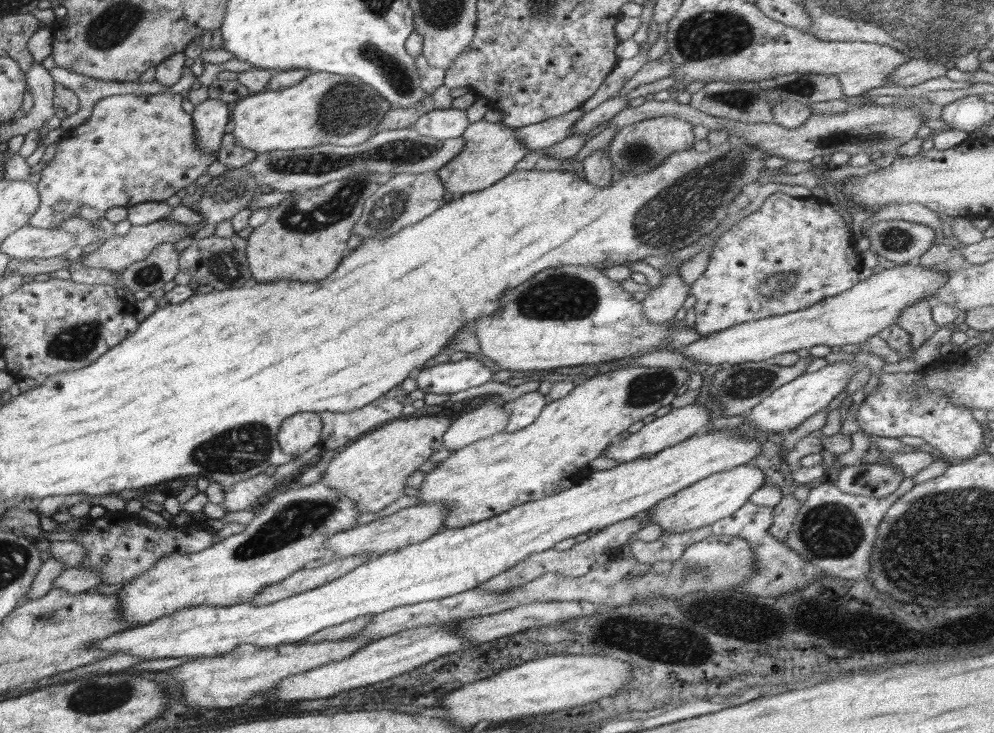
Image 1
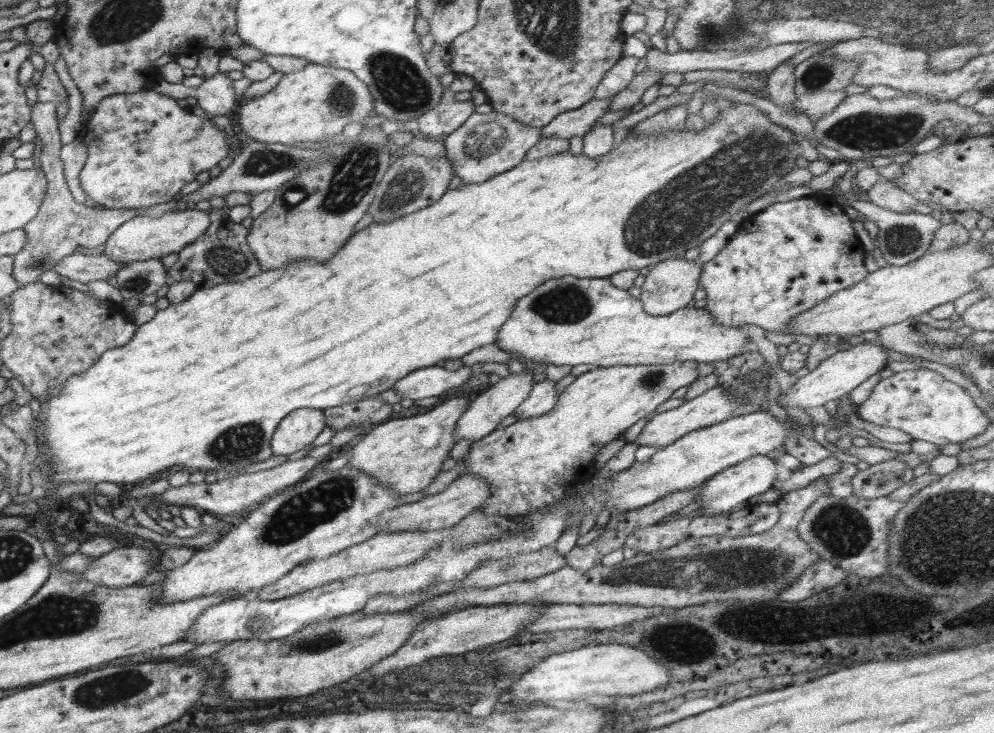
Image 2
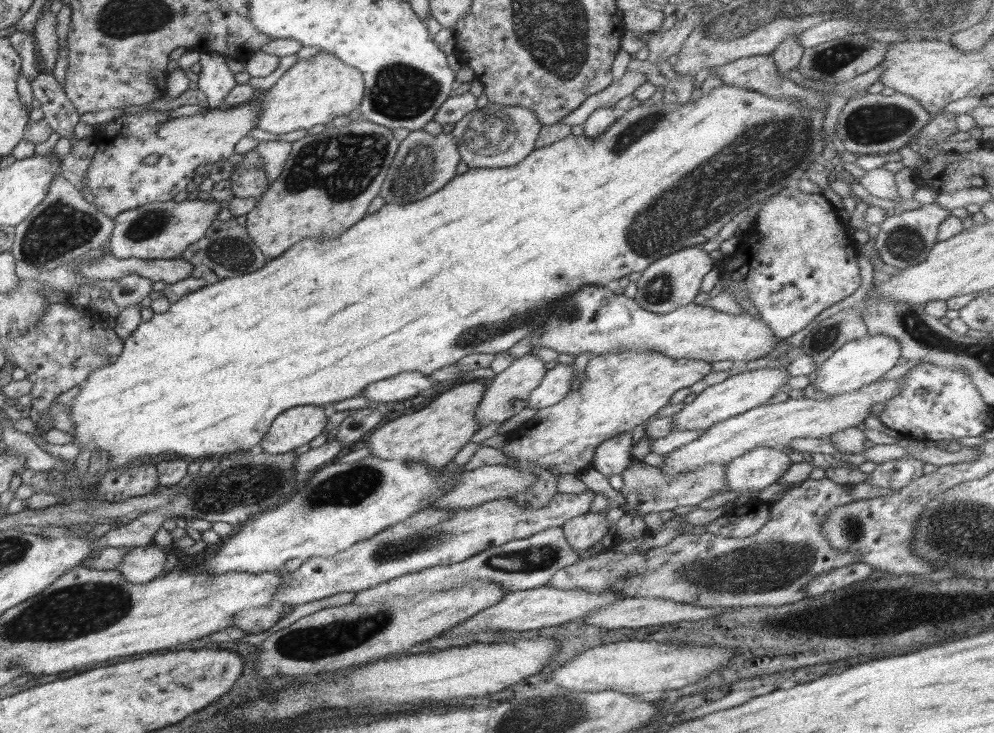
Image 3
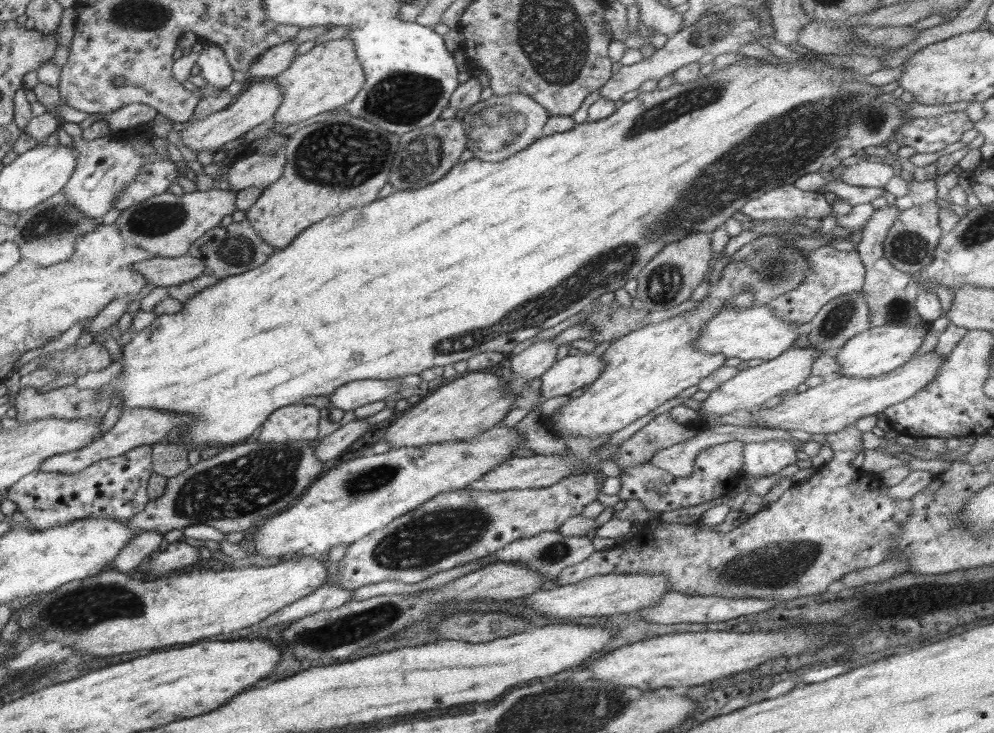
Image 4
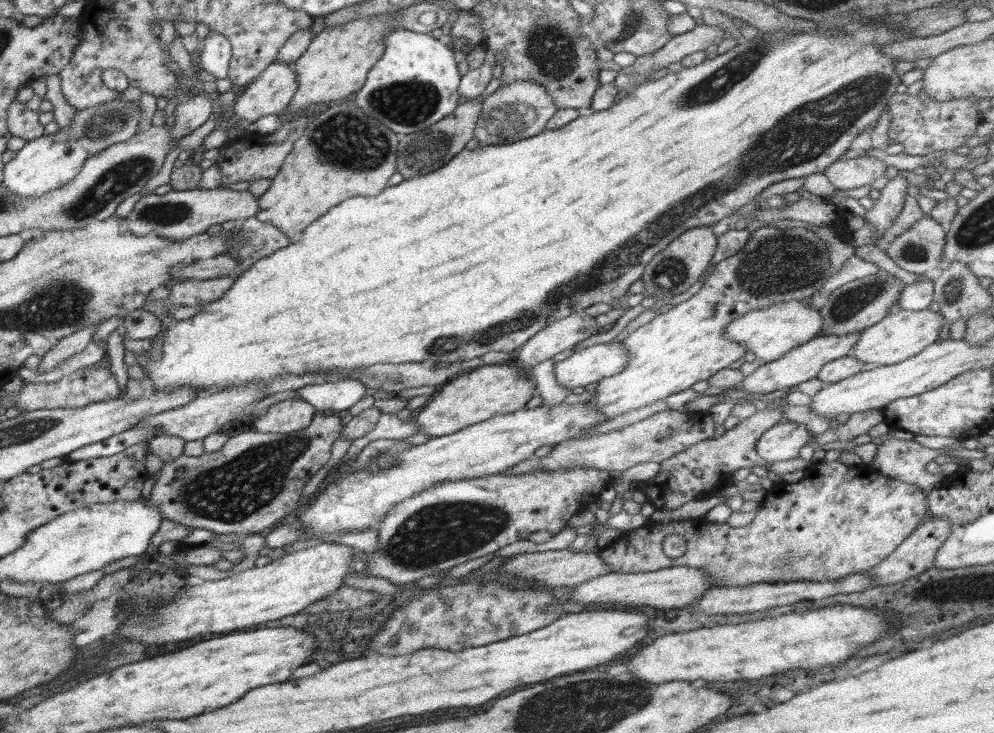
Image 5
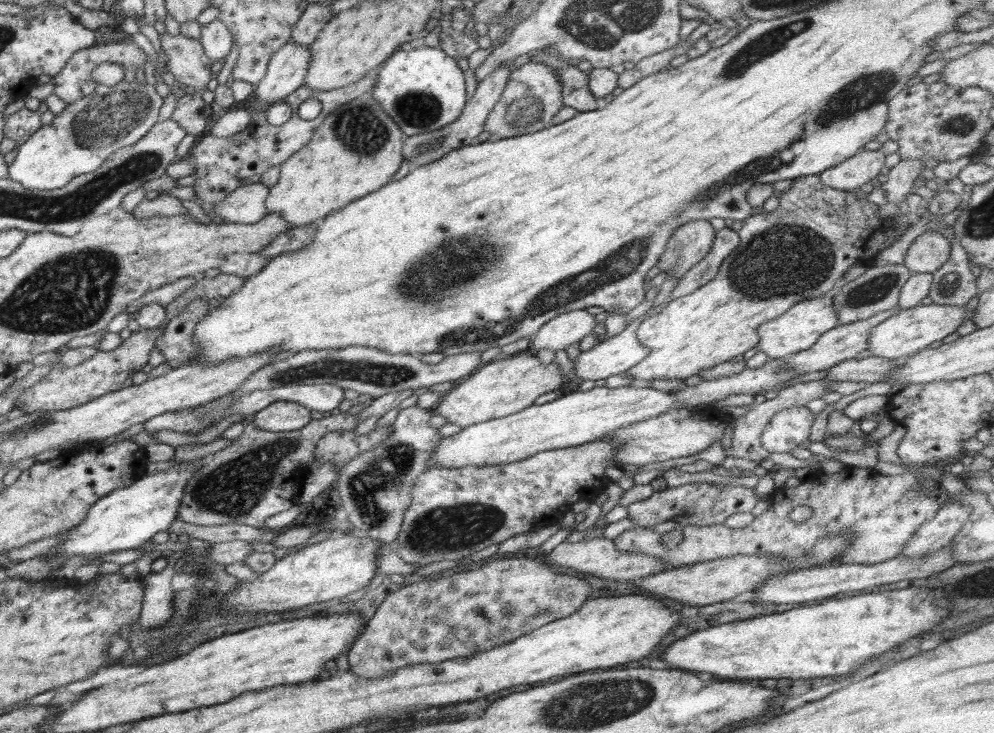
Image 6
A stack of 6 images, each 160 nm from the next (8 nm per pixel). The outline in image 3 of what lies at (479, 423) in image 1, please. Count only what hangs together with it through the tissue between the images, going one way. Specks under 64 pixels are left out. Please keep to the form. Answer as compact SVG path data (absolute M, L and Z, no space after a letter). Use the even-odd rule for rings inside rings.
M528 353L522 355L518 360L514 360L504 372L496 374L490 381L487 389L484 391L485 396L481 398L478 405L475 417L481 426L486 426L491 422L504 422L510 417L518 414L520 410L529 406L530 393L538 388L542 382L544 374L547 372L544 367L545 363L540 360L540 357Z

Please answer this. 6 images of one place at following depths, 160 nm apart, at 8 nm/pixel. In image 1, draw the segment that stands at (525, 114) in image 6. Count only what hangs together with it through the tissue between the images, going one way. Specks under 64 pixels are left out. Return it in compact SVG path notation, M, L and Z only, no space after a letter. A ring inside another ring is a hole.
M482 119L469 123L461 137L465 140L463 149L436 171L444 188L455 196L478 192L491 184L496 184L515 170L518 162L528 151L525 144L517 137L515 128L503 121L492 123Z

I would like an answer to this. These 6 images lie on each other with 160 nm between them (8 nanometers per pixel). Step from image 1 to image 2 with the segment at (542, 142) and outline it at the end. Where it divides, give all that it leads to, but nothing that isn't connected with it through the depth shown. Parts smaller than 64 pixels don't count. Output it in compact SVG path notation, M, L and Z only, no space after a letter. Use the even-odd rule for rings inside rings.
M613 97L602 100L592 99L576 110L563 112L552 122L540 128L541 138L556 135L568 139L572 136L583 137L611 105Z

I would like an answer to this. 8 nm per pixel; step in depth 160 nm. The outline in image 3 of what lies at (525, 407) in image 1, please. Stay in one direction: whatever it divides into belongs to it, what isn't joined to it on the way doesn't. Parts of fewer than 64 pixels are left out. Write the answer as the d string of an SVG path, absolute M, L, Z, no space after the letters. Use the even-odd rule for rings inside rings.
M559 364L544 374L542 382L530 393L530 408L546 408L558 404L569 392L573 383L574 366Z

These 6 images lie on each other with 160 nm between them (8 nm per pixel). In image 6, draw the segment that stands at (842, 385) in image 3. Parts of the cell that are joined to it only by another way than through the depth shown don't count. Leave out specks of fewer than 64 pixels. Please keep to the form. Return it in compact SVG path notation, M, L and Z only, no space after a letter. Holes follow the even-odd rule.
M940 304L901 309L871 330L866 354L900 361L922 349L937 345L946 336L958 330L967 318L972 319L973 315L974 311L968 311L964 306L940 306Z

